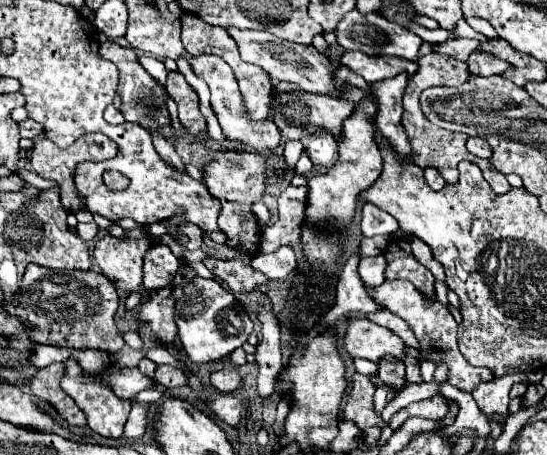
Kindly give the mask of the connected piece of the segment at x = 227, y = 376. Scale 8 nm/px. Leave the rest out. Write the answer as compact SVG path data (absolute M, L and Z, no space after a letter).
M224 368L224 370L216 370L210 374L210 386L216 388L218 392L226 394L226 392L234 392L236 388L242 386L242 378L238 376L236 370Z

